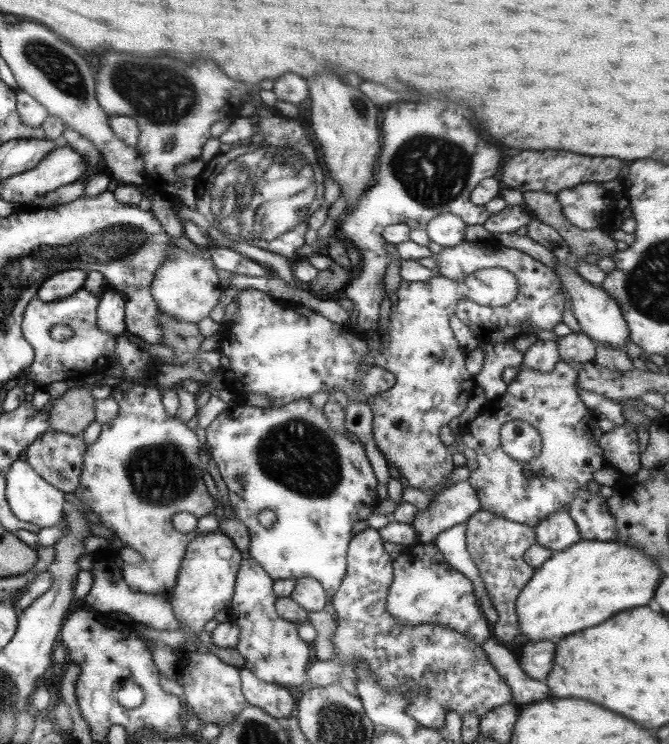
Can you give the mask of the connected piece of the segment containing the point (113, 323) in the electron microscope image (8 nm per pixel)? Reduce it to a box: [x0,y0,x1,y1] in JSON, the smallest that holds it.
[95,288,126,336]

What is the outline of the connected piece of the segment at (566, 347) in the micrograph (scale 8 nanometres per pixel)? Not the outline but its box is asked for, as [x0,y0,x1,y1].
[556,331,595,363]

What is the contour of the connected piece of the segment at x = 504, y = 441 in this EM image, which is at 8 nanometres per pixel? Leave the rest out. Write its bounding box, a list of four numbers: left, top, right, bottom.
[500,420,541,463]

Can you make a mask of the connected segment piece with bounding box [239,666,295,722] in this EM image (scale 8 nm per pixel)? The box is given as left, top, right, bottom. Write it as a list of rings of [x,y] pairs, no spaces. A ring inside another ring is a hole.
[[[244,666],[239,668],[241,692],[247,704],[261,708],[269,716],[284,721],[295,711],[293,698],[286,687],[265,683]]]

